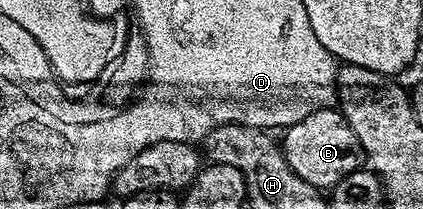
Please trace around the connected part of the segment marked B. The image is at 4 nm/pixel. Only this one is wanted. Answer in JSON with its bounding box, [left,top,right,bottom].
[282,108,364,192]

